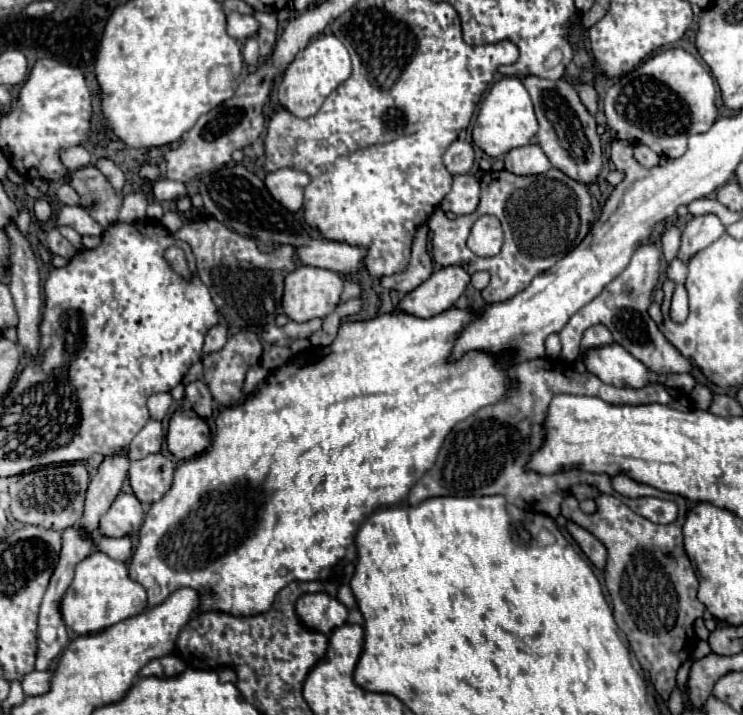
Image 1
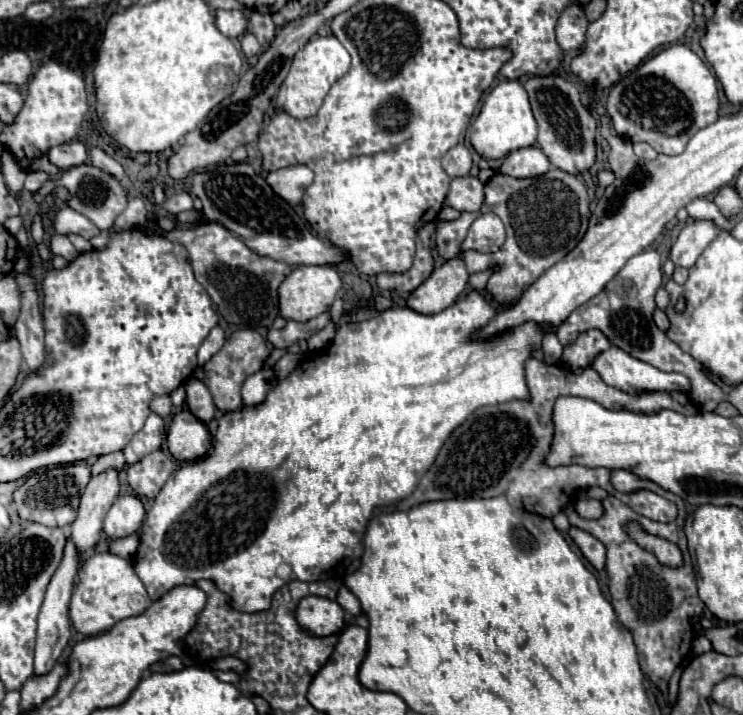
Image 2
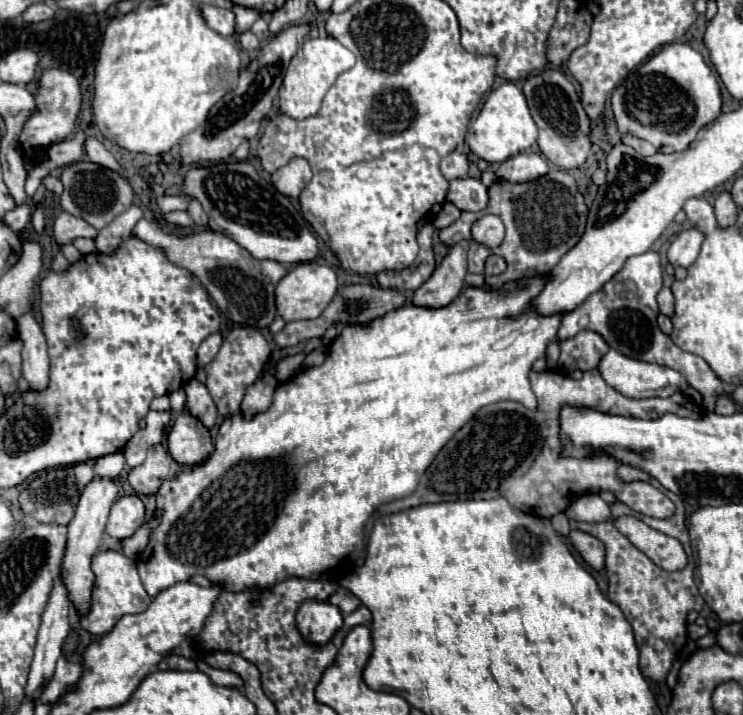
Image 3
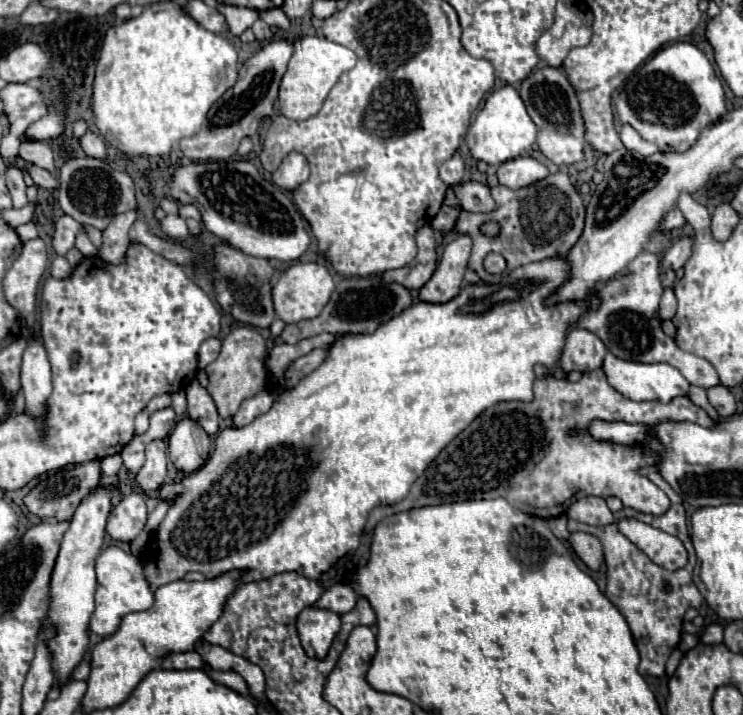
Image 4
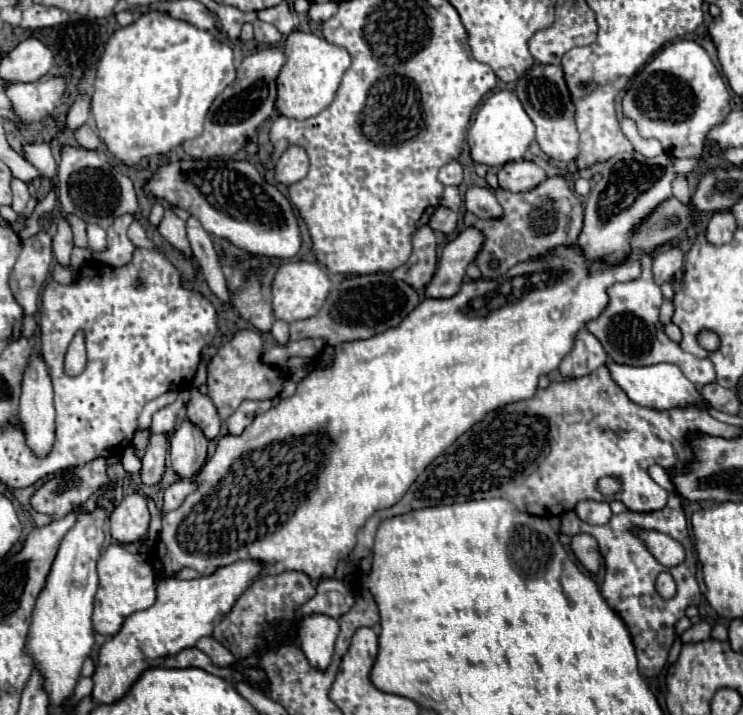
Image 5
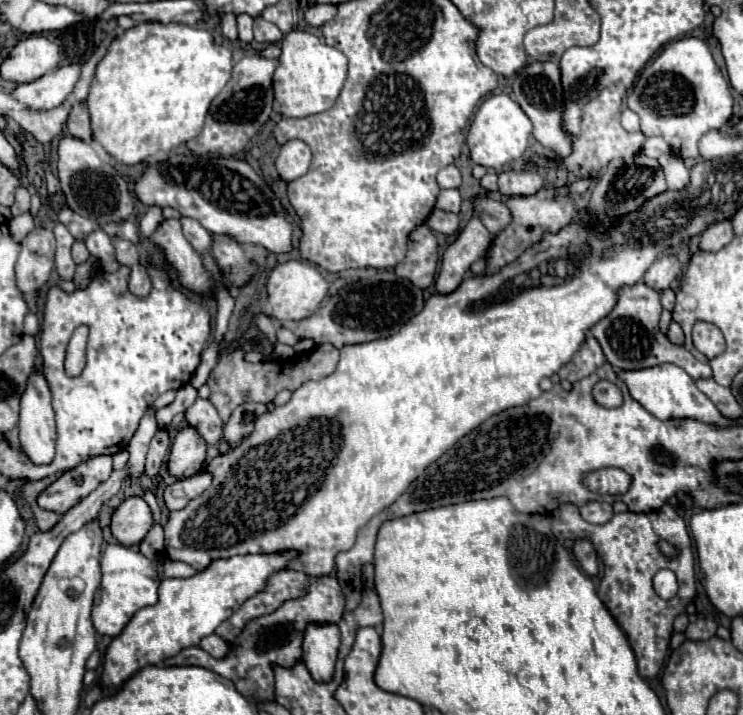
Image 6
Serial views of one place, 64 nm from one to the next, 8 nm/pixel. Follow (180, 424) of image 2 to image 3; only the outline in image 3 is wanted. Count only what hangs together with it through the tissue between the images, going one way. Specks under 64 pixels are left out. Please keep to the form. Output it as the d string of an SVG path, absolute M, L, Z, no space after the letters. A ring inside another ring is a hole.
M182 412L174 420L174 426L168 434L168 450L178 464L202 464L212 452L210 432L204 430L200 420L196 420L188 412Z

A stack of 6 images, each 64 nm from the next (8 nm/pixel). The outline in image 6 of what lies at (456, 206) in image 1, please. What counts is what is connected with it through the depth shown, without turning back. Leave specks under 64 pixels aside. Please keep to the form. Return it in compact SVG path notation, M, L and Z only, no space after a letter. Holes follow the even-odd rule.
M484 196L484 198L476 198L474 204L476 204L476 214L482 218L492 238L496 238L512 222L512 214L508 212L506 204L500 200Z

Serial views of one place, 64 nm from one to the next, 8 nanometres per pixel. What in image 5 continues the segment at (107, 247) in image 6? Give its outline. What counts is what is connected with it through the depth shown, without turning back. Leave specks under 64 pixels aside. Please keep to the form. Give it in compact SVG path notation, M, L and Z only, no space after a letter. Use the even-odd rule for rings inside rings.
M98 224L88 226L88 248L92 252L104 252L106 250L106 230L100 228Z

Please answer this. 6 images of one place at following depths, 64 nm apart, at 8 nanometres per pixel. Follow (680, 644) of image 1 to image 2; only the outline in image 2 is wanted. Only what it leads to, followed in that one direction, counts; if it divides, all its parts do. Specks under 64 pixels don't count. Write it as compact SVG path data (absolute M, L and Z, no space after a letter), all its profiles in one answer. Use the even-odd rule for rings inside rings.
M616 470L616 476L620 478L620 486L624 488L648 488L656 494L662 494L668 500L674 500L678 506L678 518L674 522L654 522L648 520L644 516L634 514L634 510L626 504L622 504L618 498L608 496L606 500L602 500L606 512L602 518L598 520L584 520L580 518L574 508L568 504L564 508L568 520L572 526L596 536L608 550L606 554L606 572L610 578L610 602L618 614L618 620L632 632L634 636L634 644L638 648L638 658L640 658L640 668L642 672L662 690L668 690L668 680L672 676L672 672L676 670L676 666L682 662L684 658L684 648L686 652L692 646L694 634L692 634L692 624L690 618L694 614L702 614L704 610L704 602L698 598L696 592L696 580L694 580L694 568L690 562L690 554L686 550L686 536L684 536L684 520L686 520L686 510L684 510L684 500L676 494L670 494L666 490L662 490L656 482L652 480L642 480L636 474L632 474L630 470ZM628 520L636 520L640 522L650 534L656 534L660 538L666 538L674 544L680 546L680 550L684 552L686 564L682 568L668 568L662 566L654 554L646 552L644 548L640 548L636 542L632 542L632 538L622 530L624 522Z

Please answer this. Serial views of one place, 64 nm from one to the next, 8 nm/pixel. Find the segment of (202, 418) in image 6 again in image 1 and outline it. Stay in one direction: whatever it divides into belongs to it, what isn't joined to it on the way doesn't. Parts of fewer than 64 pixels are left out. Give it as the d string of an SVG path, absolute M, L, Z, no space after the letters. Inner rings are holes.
M190 382L186 386L186 400L200 418L212 416L212 394L204 382Z

